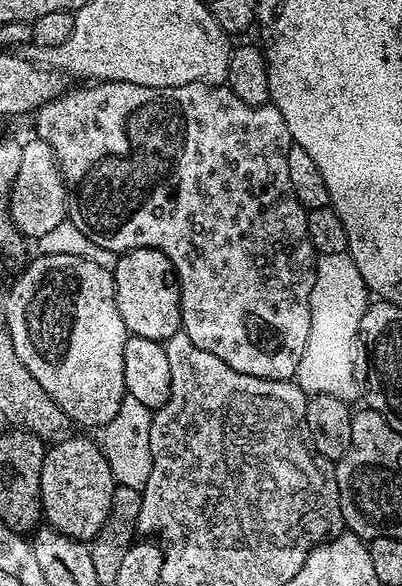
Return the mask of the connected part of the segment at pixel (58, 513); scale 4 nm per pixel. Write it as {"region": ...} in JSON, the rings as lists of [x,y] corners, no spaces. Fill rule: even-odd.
{"region":[[[67,436],[51,445],[44,456],[44,468],[40,472],[40,492],[42,493],[42,512],[45,521],[53,529],[64,536],[89,543],[91,538],[104,528],[104,520],[108,520],[108,512],[112,508],[112,496],[116,483],[110,465],[102,447],[90,438],[73,438]]]}

